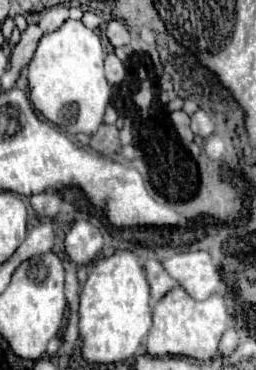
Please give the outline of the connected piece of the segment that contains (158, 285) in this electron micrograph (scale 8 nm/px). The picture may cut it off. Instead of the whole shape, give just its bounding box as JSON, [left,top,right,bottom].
[144,261,176,297]

